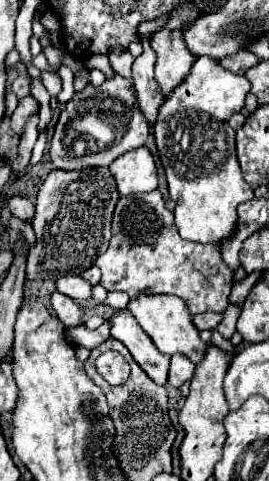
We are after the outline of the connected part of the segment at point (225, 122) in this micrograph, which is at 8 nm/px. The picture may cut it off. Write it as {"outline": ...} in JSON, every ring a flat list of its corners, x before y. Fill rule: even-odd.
{"outline":[[201,56,193,62,185,82,161,104,153,134,165,168,169,198,177,204,175,224,185,240,219,244,221,238,233,236,237,206,253,200,253,190,243,180,237,162,235,130,229,126,229,118,243,108,249,88,245,76,231,74,217,60]]}

